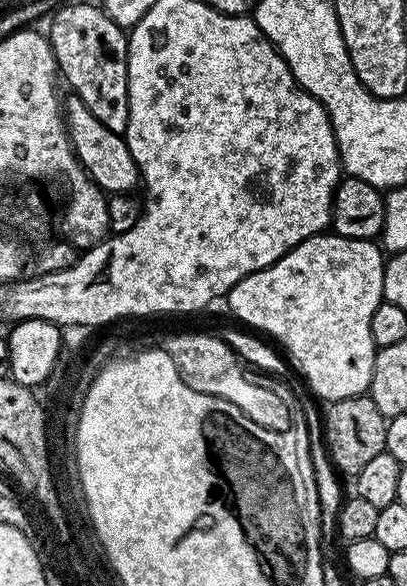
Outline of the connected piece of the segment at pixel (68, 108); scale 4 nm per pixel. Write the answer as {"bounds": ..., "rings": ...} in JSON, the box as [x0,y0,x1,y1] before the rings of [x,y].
{"bounds":[63,95,139,195],"rings":[[[76,95],[64,98],[63,112],[65,114],[65,128],[69,135],[69,141],[73,145],[73,153],[79,159],[79,163],[88,173],[93,182],[101,188],[106,195],[115,193],[134,192],[133,188],[139,185],[139,170],[131,151],[127,147],[124,136],[99,123],[95,115]]]}

